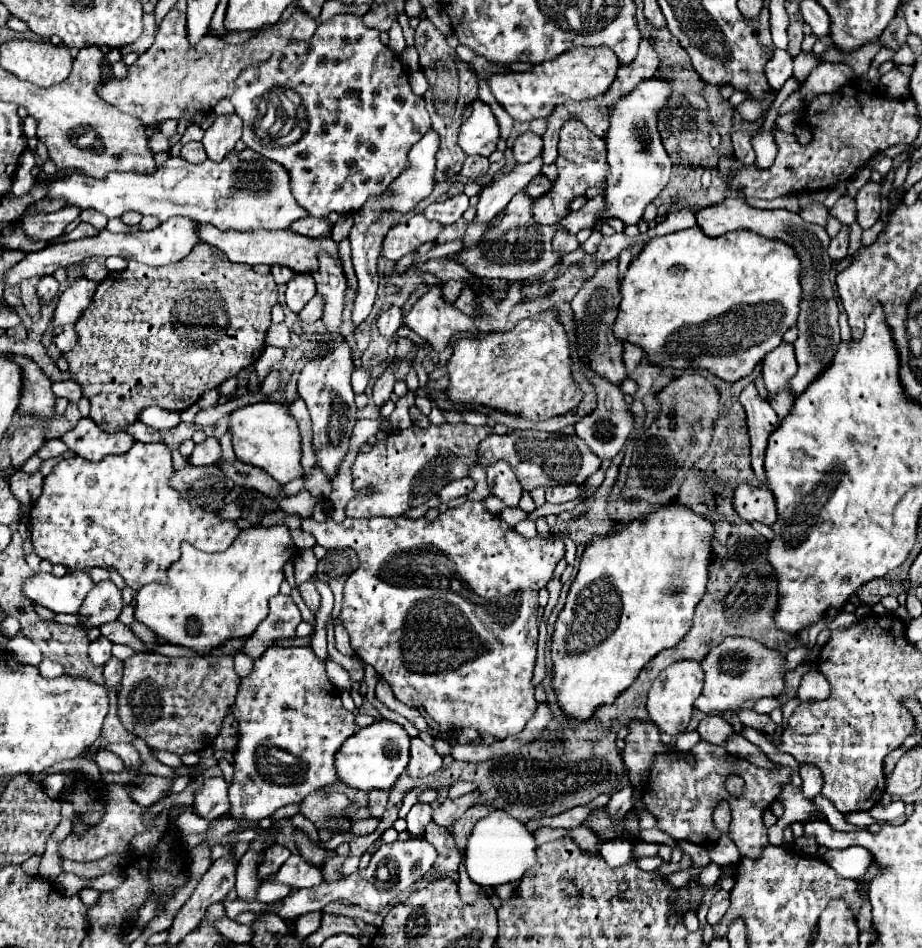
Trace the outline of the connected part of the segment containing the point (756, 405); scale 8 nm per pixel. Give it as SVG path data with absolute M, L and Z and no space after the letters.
M750 383L740 393L742 407L746 411L746 423L748 423L748 435L750 435L750 455L752 455L752 469L762 485L766 485L766 473L764 473L764 451L768 445L768 435L774 427L778 427L780 419L770 407L768 401L764 401L754 383Z

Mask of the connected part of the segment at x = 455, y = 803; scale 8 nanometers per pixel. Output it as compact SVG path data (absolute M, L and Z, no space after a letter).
M472 791L472 793L466 793L466 795L462 795L462 797L442 801L442 803L434 809L432 821L438 823L440 827L450 829L452 823L454 823L458 817L462 817L464 811L468 811L472 805L476 805L476 803L480 801L480 795L482 795L482 793Z

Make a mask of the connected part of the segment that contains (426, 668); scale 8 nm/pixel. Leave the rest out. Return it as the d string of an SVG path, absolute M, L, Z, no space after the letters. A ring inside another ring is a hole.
M466 501L464 505L456 509L446 509L442 511L434 523L422 519L410 521L404 517L388 519L388 517L374 517L374 519L344 519L342 523L334 523L332 519L328 521L314 521L314 519L304 519L302 529L306 529L310 535L314 535L316 543L326 547L326 549L340 549L340 547L352 547L358 553L360 567L348 577L346 587L344 587L344 607L340 611L340 619L350 635L352 649L356 655L372 665L378 675L390 683L394 695L410 705L410 707L424 707L430 719L438 725L440 733L450 733L458 731L464 727L476 729L480 735L492 735L496 739L506 739L510 735L518 735L526 723L534 717L538 701L534 699L534 685L532 685L532 673L536 667L536 641L538 641L538 619L536 619L536 609L538 609L538 591L548 585L554 567L558 565L560 559L564 559L564 541L556 535L540 537L536 535L534 539L522 537L514 527L508 527L508 523L500 517L494 515L486 509L484 501ZM476 635L484 643L486 653L476 653Z

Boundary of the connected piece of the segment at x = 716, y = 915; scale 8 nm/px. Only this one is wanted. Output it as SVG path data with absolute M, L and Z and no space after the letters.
M718 891L712 897L712 905L710 905L710 911L708 911L708 917L706 917L708 923L716 925L724 917L728 907L730 907L730 893L728 891Z

